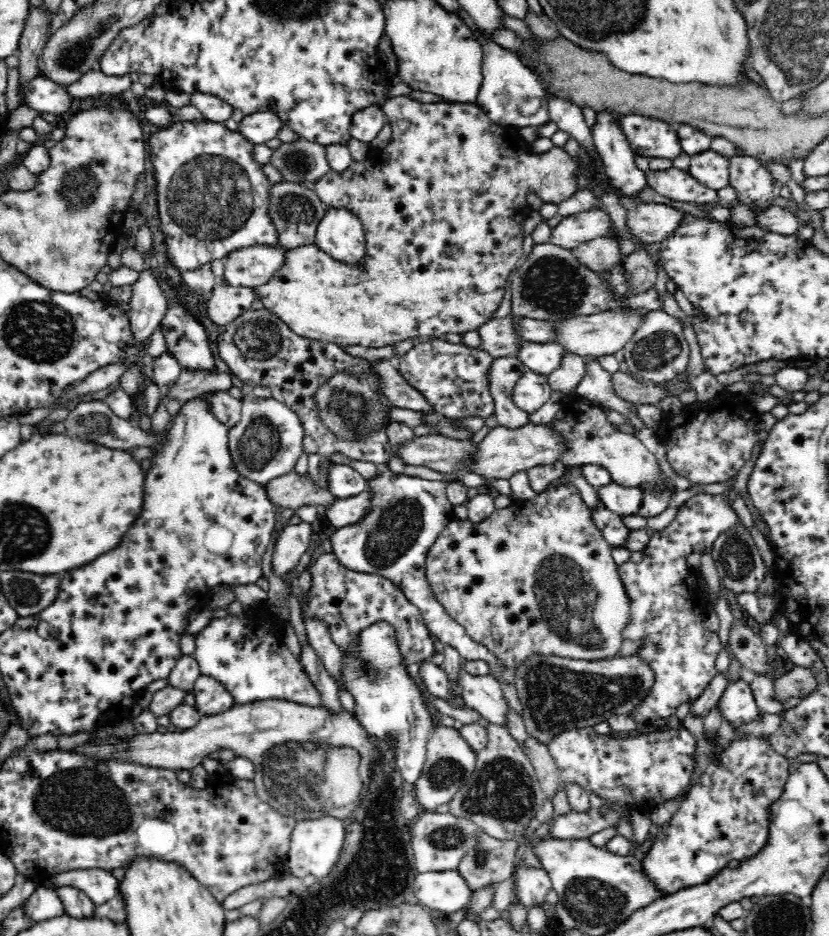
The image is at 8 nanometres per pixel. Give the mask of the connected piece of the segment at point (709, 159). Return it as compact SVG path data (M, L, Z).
M712 149L690 157L687 173L710 190L720 190L729 185L729 159Z

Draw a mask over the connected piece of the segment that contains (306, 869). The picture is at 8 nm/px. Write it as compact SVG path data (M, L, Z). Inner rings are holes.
M322 815L315 819L302 819L297 821L291 834L290 850L287 853L287 866L291 874L297 877L312 876L324 877L334 870L344 850L346 840L346 827L340 818Z

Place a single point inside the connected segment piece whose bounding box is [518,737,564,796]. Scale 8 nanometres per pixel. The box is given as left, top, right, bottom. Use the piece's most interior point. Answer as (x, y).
(543, 762)

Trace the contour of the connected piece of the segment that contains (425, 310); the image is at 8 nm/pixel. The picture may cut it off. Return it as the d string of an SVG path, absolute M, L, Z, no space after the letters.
M406 95L388 98L382 106L386 117L392 122L392 140L388 142L382 150L382 162L378 158L363 158L359 161L352 161L347 169L336 172L330 169L322 178L315 182L313 190L323 204L328 208L345 208L354 213L362 223L367 236L366 239L366 263L362 268L352 267L344 263L336 262L326 252L320 250L318 246L302 246L300 248L287 249L284 254L284 262L270 278L260 286L253 288L255 298L260 300L265 310L277 316L286 326L297 334L314 340L336 343L337 345L362 344L362 346L386 346L386 344L398 343L406 338L415 338L416 341L422 338L442 337L447 332L462 334L468 330L477 330L488 319L490 314L498 308L502 296L504 296L504 282L510 271L523 256L522 244L524 235L522 234L522 224L530 212L530 206L526 201L528 194L536 194L544 203L554 202L559 204L563 200L568 200L579 190L584 190L578 181L578 165L574 158L570 157L561 147L554 146L544 152L544 160L536 158L524 158L518 152L514 152L512 144L504 142L506 130L504 126L493 122L474 103L449 103L448 101L437 101L422 103L415 99L410 99Z

